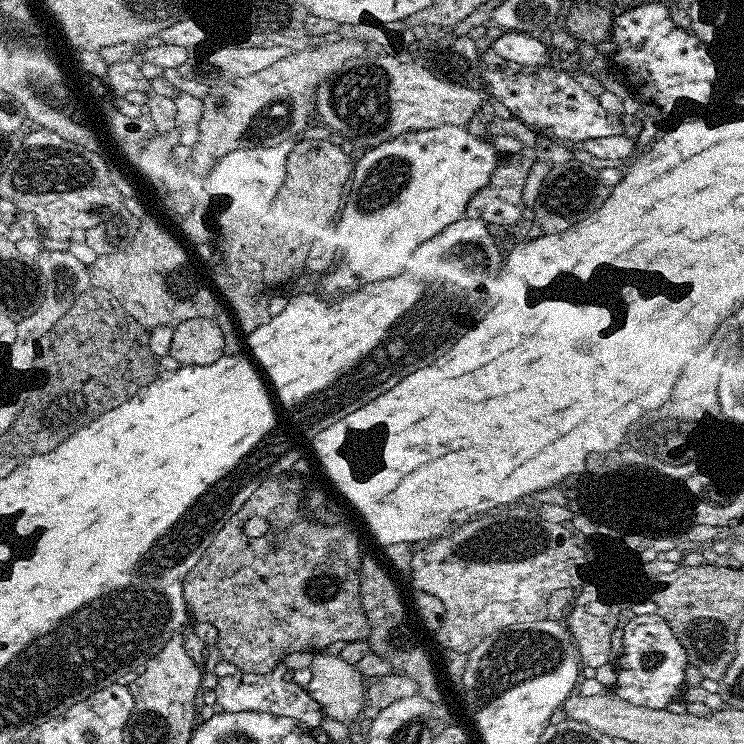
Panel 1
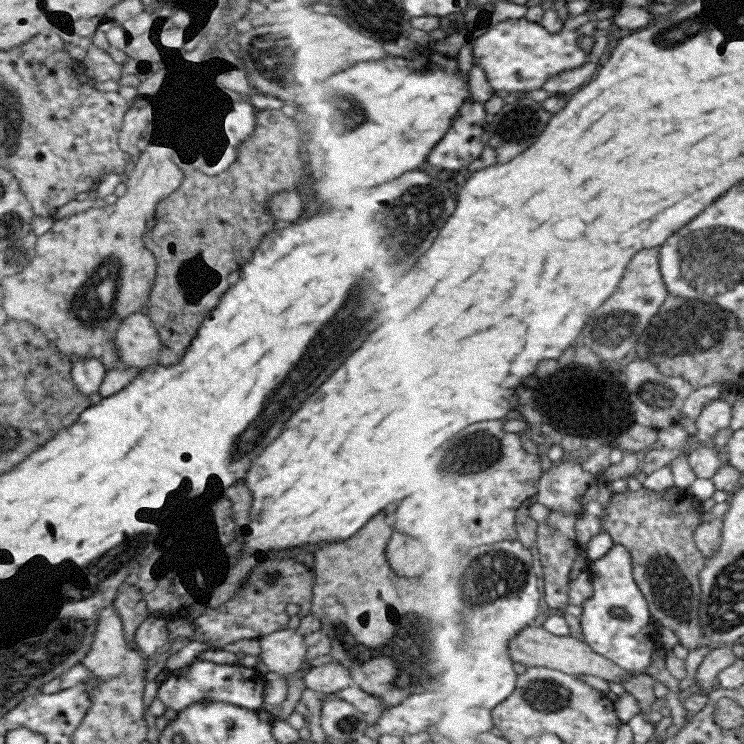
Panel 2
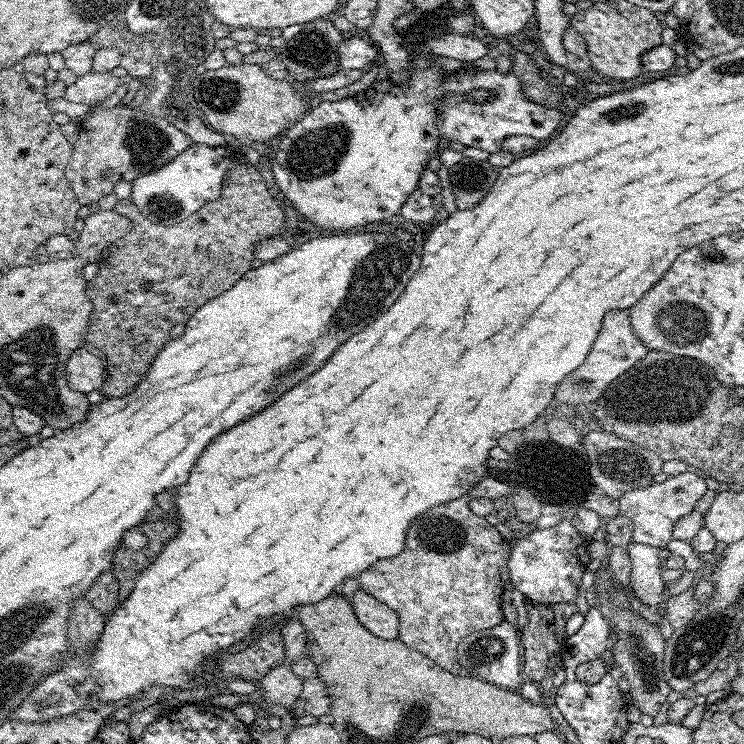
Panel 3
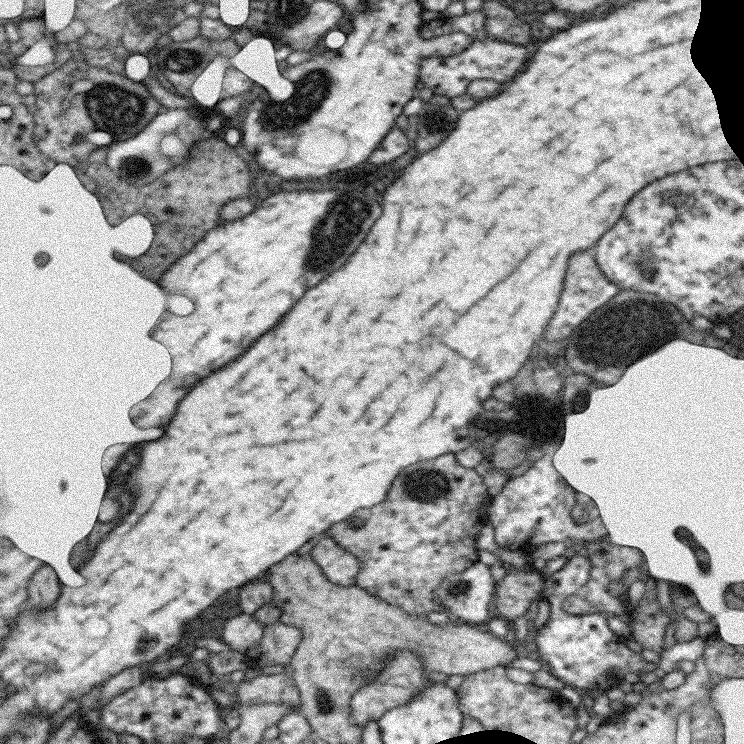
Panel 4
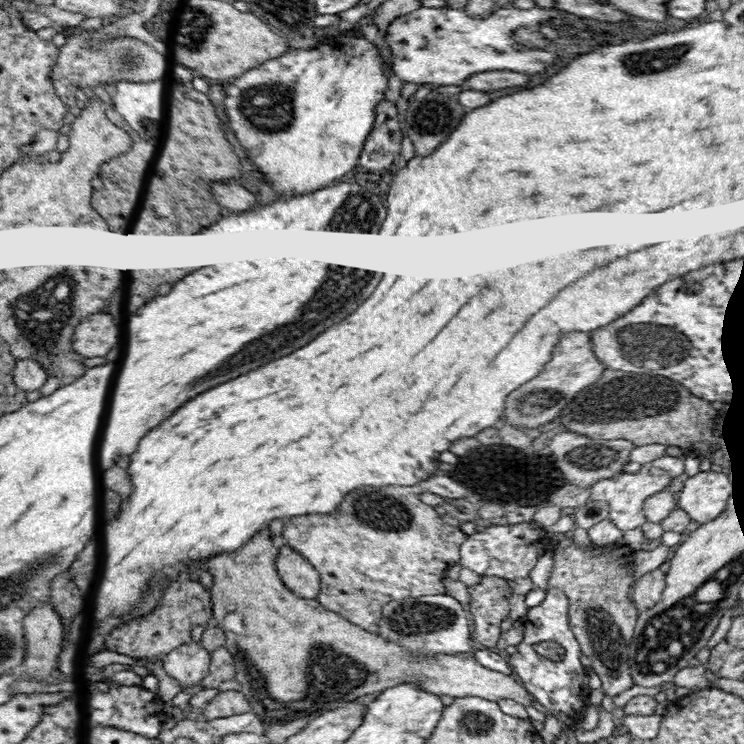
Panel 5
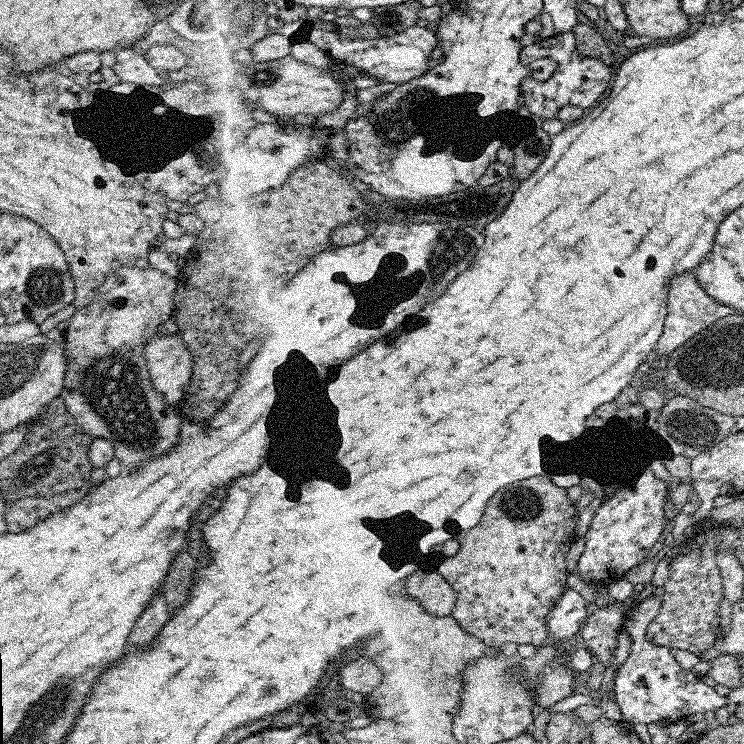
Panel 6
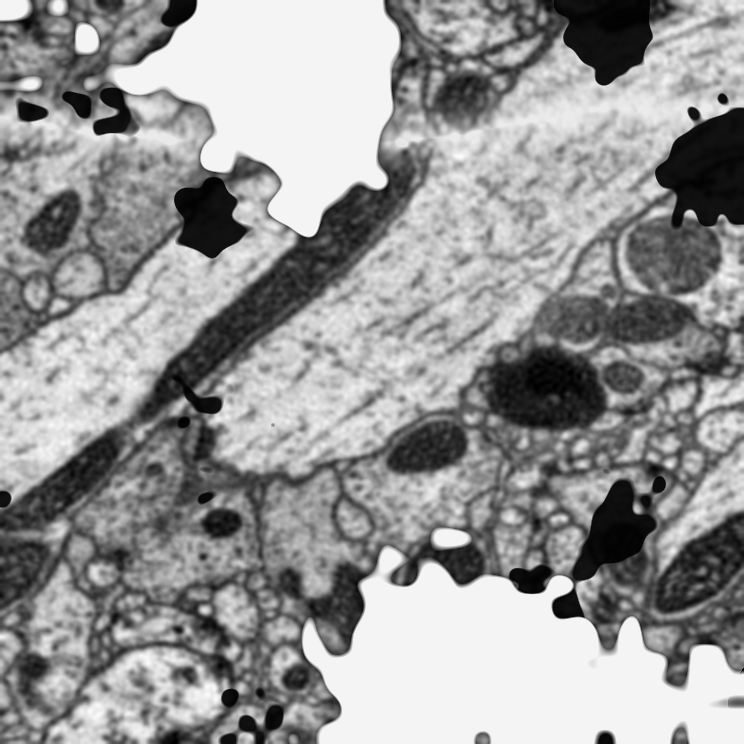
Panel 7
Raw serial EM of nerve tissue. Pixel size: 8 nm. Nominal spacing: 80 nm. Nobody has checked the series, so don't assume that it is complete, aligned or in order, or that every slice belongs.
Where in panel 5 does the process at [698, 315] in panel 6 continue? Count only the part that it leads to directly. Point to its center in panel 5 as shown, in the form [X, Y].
[534, 406]

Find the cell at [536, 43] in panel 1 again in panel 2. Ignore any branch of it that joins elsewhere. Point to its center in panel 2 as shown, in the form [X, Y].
[432, 1]

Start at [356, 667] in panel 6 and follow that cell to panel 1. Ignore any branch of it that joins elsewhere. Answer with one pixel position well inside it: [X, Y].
[335, 686]

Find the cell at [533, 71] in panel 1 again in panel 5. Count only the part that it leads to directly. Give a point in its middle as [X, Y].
[433, 46]

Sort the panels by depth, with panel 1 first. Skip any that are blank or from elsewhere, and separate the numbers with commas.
1, 7, 2, 5, 3, 4, 6

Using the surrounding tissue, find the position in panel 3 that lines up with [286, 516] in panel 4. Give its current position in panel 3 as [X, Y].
[316, 564]

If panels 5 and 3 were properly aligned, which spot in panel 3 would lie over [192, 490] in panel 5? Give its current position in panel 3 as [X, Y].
[258, 537]

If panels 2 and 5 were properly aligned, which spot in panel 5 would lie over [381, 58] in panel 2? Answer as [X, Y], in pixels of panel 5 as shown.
[293, 57]

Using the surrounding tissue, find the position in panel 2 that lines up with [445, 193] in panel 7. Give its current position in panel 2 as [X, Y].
[477, 224]

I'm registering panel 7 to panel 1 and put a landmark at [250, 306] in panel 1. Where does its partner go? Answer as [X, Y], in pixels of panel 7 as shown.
[156, 213]

